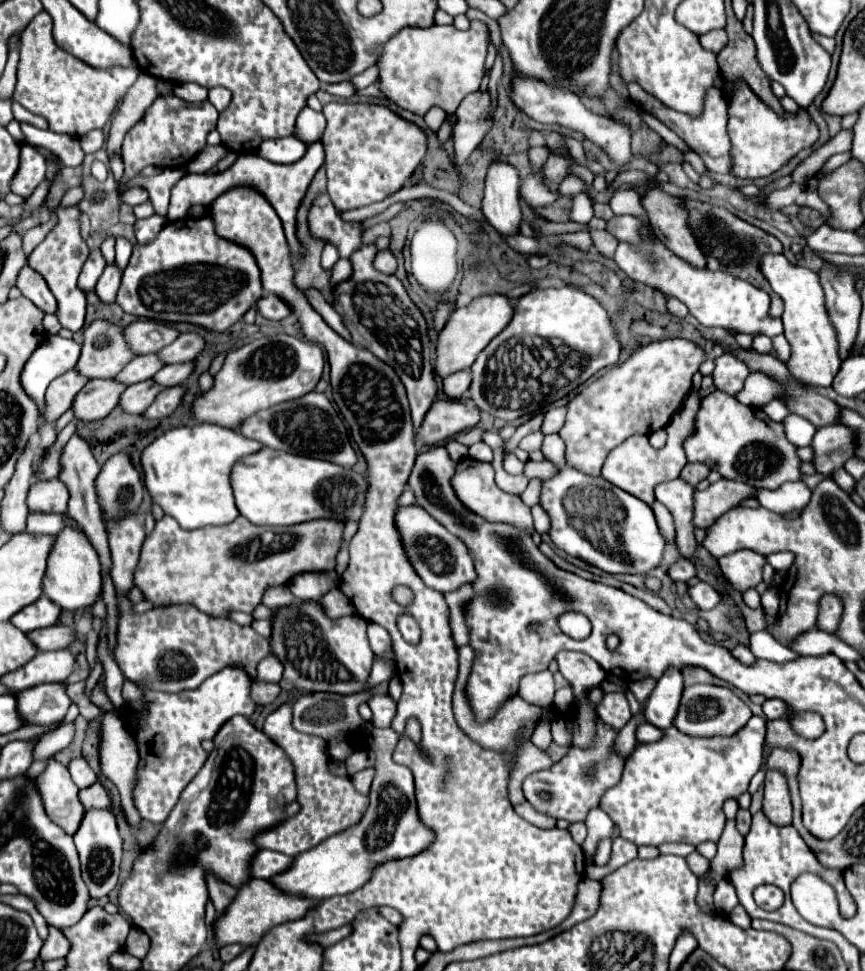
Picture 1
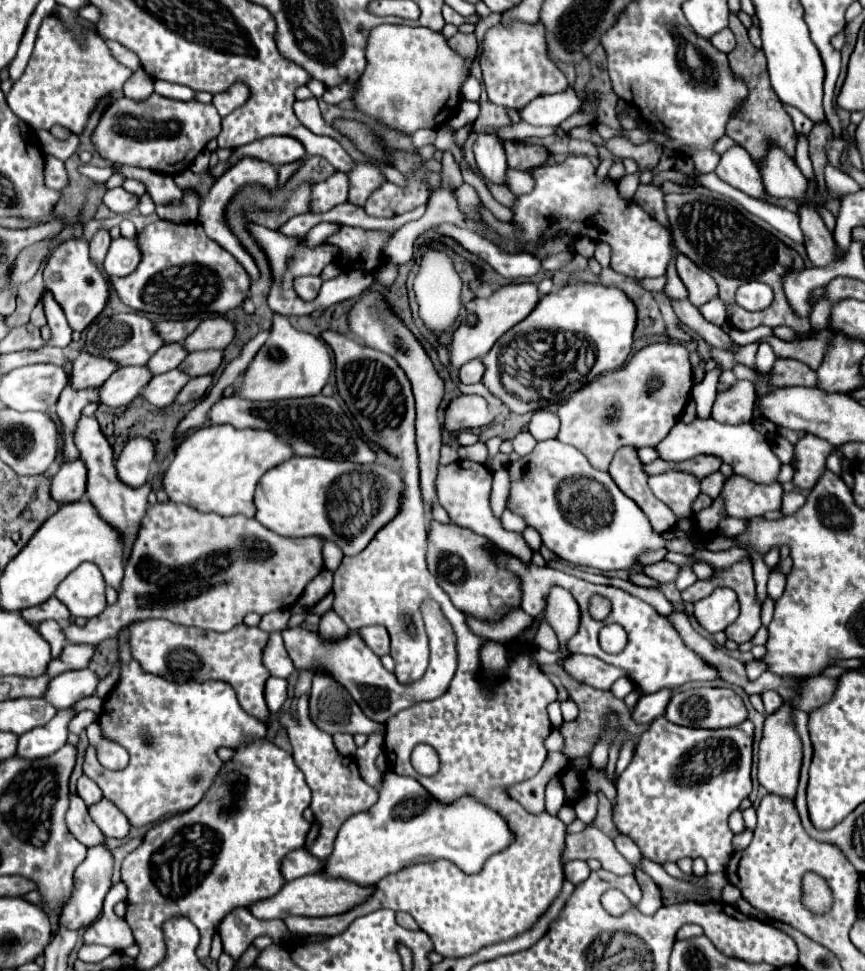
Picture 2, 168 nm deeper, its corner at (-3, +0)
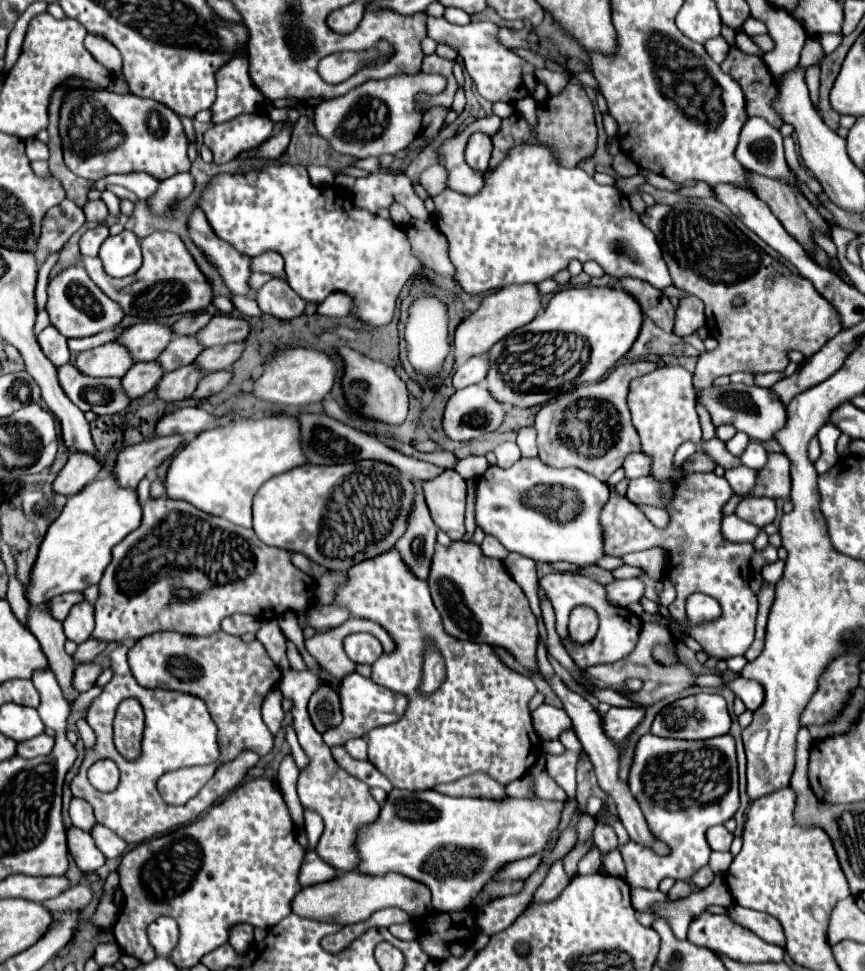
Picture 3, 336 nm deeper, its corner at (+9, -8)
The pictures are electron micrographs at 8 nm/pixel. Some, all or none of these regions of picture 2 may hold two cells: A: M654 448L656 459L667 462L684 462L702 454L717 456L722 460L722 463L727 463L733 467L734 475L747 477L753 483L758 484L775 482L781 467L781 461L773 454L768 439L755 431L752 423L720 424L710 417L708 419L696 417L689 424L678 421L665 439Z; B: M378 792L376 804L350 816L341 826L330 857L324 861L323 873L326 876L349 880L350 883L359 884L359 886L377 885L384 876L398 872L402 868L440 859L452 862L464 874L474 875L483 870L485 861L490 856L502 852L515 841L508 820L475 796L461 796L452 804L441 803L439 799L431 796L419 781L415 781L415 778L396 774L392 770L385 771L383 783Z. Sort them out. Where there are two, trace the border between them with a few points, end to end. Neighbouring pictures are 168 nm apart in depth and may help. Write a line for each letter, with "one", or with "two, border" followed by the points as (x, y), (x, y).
A: one
B: one

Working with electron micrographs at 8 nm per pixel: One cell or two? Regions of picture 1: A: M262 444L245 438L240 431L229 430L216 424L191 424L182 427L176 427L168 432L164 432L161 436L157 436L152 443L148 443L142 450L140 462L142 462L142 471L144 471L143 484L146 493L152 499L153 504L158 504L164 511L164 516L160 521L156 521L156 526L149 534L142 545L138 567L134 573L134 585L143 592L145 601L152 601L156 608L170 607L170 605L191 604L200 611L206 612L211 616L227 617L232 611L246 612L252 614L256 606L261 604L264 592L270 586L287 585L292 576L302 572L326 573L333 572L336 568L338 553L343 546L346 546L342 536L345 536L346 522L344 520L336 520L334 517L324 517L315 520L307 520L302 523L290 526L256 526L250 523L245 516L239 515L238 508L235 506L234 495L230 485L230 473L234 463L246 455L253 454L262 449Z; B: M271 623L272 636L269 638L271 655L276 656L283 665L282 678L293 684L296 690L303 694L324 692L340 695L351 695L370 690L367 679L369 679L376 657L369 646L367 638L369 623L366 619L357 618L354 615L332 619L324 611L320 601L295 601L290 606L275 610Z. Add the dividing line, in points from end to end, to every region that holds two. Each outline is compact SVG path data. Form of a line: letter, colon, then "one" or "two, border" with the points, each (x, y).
A: two, border (164, 515), (169, 515), (183, 529), (188, 530), (209, 524), (228, 523), (238, 516)
B: one

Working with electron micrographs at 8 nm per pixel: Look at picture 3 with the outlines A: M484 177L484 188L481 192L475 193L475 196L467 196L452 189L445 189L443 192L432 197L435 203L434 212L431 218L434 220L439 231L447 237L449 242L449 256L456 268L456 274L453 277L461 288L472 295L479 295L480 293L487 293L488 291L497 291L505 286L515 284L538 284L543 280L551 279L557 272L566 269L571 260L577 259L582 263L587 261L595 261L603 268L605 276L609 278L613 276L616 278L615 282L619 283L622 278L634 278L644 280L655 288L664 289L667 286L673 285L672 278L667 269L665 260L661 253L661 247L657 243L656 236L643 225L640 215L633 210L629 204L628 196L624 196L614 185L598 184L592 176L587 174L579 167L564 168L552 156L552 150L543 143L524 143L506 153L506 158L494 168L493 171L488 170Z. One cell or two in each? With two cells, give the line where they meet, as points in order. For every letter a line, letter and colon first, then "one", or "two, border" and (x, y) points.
A: one

